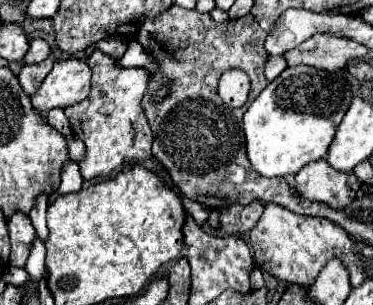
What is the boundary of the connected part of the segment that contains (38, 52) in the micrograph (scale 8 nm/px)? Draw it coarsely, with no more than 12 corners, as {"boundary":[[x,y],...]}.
{"boundary":[[32,38],[24,64],[38,64],[48,56],[44,38]]}

